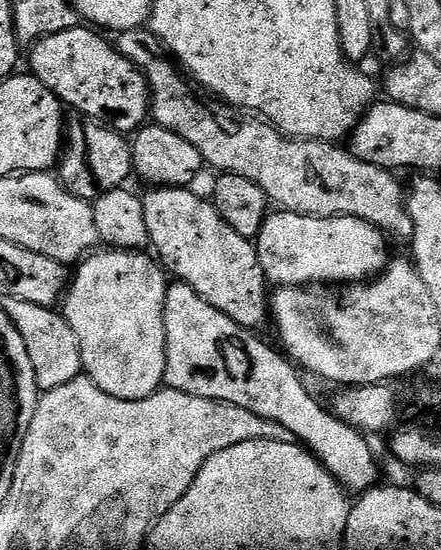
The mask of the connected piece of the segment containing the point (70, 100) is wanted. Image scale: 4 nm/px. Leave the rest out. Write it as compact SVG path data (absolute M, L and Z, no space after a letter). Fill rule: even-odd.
M83 25L66 32L47 34L31 47L31 73L46 84L46 88L50 88L50 92L54 92L69 111L77 110L80 116L95 118L97 122L128 136L149 121L148 80L129 58L122 56L119 49L113 43L111 46L103 36L103 33Z

